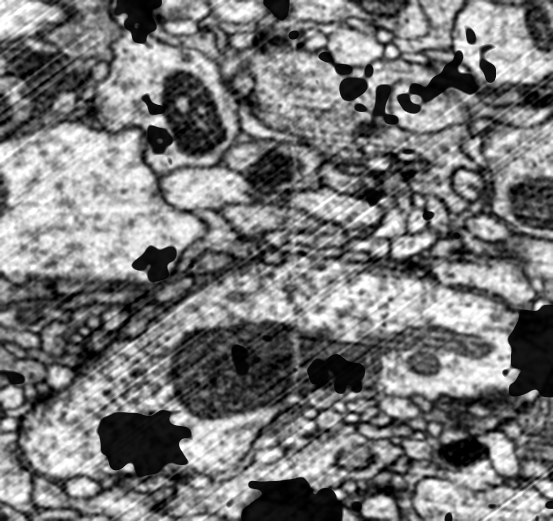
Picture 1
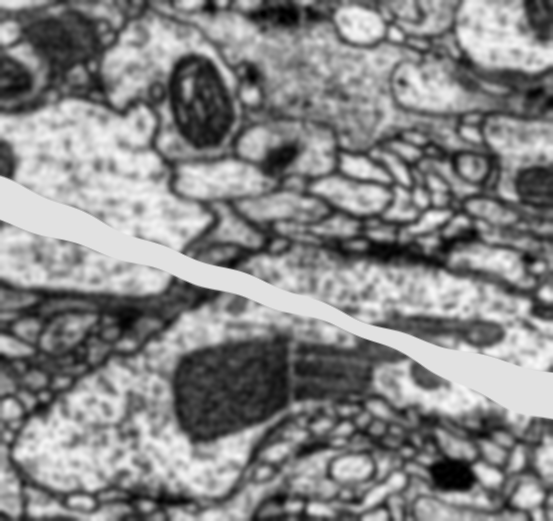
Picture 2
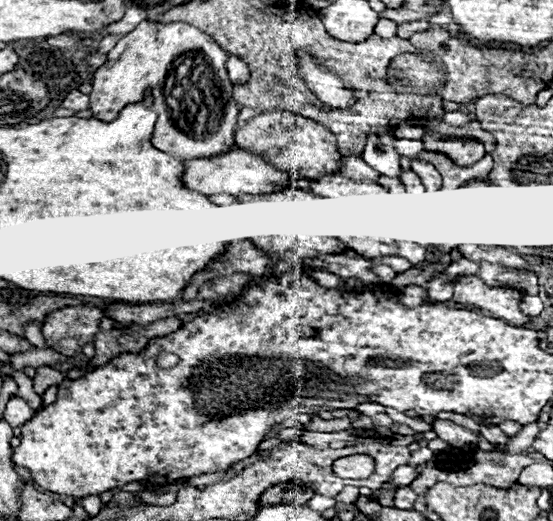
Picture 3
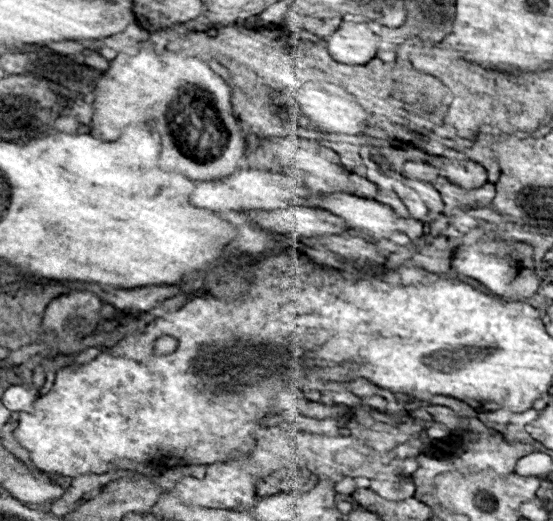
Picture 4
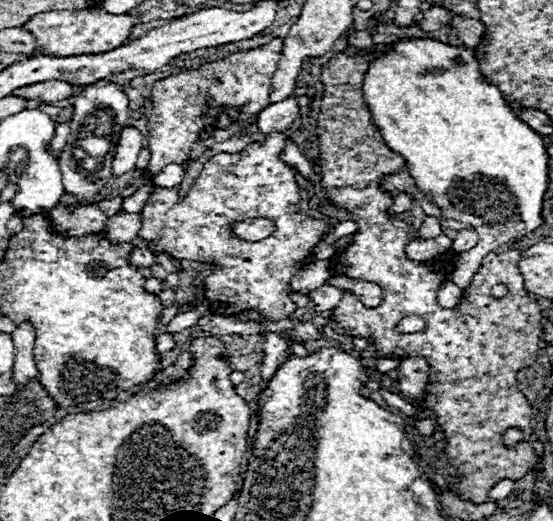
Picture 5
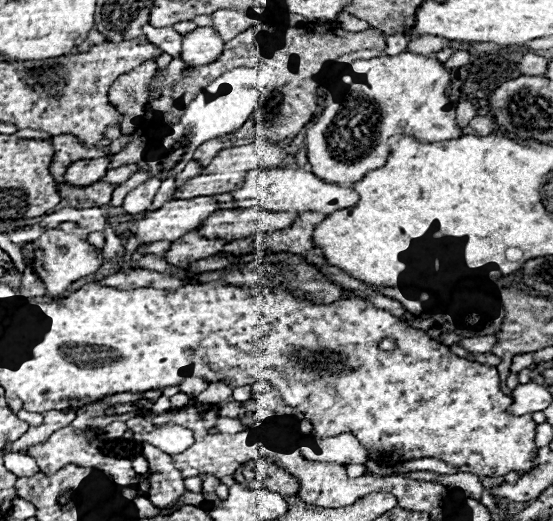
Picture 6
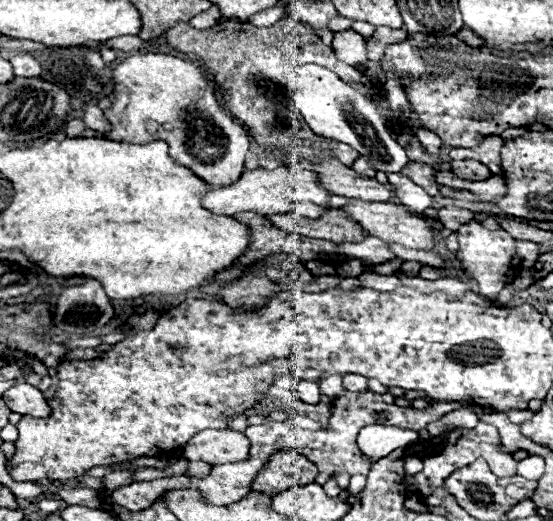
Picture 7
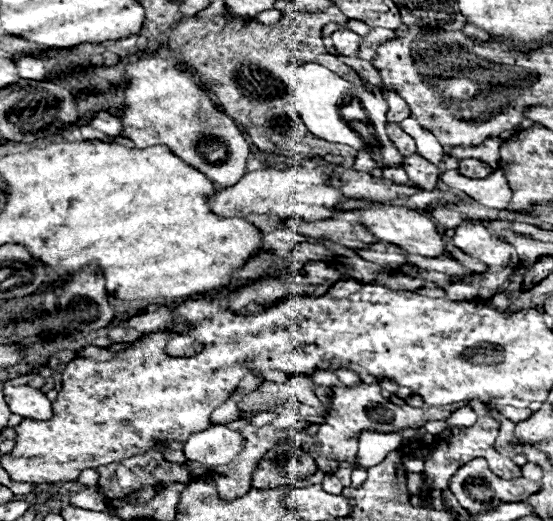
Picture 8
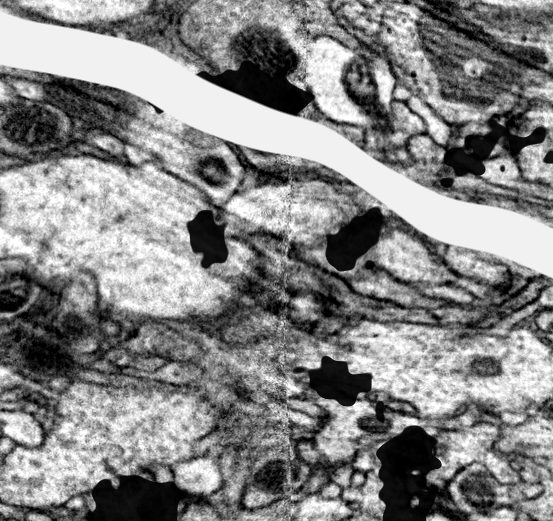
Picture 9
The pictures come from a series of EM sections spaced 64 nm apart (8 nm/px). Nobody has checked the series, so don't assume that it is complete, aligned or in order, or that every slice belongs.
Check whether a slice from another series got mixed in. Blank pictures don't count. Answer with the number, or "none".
5

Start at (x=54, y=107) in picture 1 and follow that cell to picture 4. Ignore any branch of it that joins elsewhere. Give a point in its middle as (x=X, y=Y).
(x=83, y=112)

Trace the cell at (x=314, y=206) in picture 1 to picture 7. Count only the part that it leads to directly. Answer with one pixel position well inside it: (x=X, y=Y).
(x=386, y=221)

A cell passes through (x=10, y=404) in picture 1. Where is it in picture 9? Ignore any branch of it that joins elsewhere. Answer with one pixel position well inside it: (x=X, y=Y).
(x=27, y=430)

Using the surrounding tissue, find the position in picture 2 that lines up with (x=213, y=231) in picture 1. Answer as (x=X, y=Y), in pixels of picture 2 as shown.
(x=216, y=222)

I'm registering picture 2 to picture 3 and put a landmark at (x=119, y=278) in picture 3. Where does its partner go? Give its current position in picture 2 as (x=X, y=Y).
(x=114, y=272)

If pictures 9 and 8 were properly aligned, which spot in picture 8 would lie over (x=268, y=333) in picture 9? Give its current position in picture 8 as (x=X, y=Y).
(x=280, y=303)

